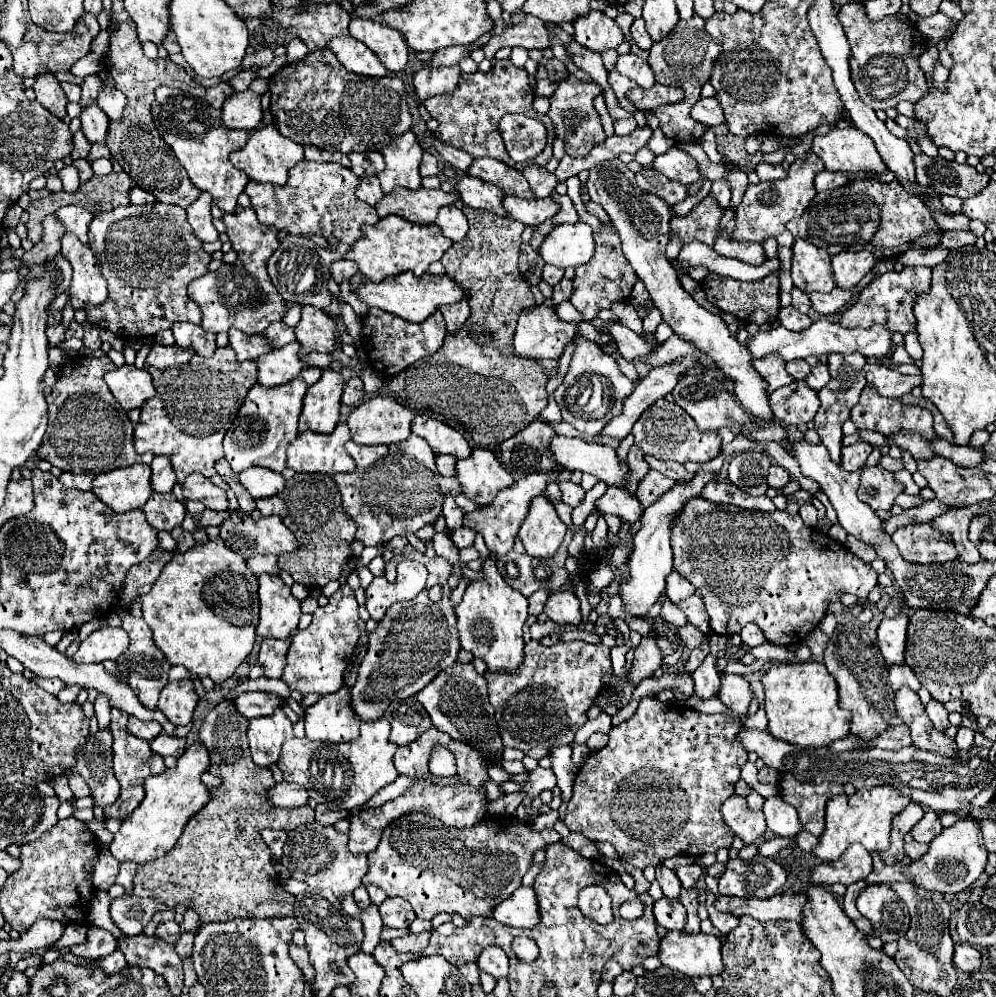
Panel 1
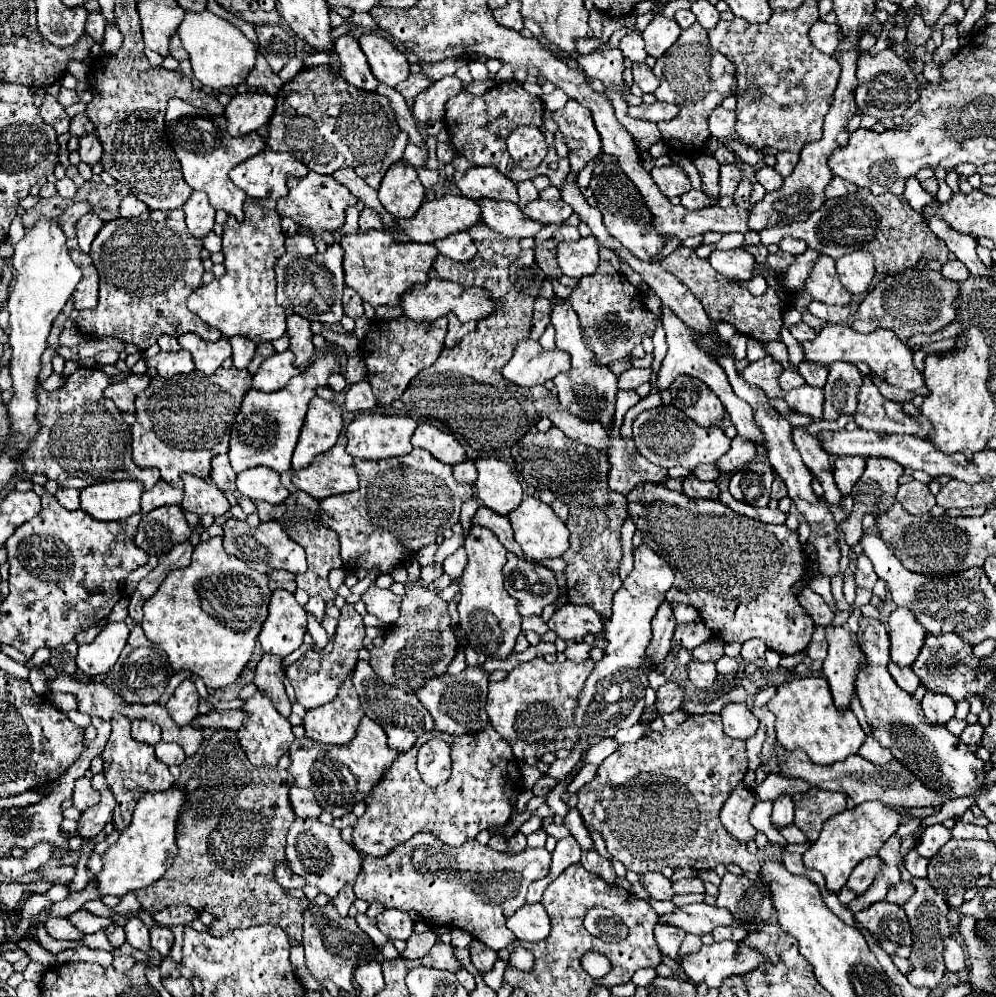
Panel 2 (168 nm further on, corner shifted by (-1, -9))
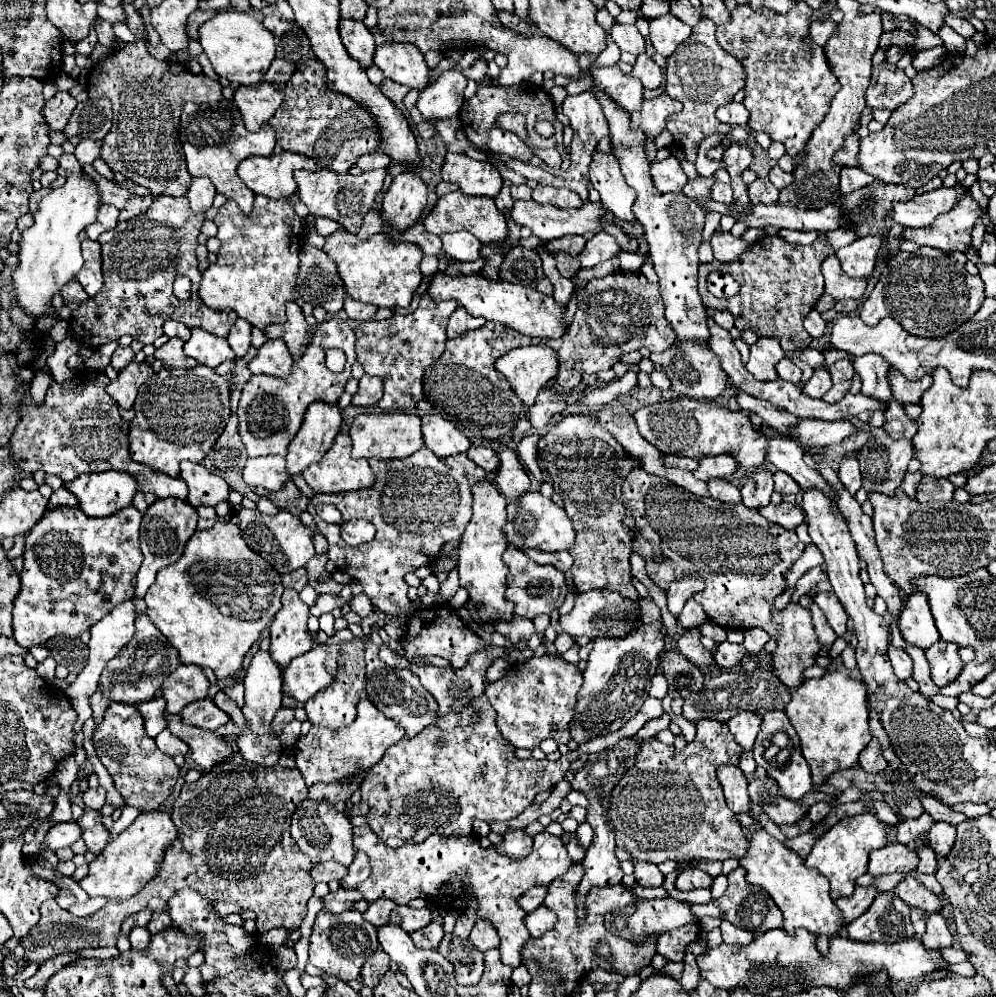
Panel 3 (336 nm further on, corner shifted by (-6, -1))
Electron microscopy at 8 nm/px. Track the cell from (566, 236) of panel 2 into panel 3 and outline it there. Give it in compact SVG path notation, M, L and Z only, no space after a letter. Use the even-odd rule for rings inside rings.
M566 235L562 239L554 239L554 241L548 241L545 247L550 252L555 251L568 251L570 255L578 255L580 249L584 247L586 239L582 235Z

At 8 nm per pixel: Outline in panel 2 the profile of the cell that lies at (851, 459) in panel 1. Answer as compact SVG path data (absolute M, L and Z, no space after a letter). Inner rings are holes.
M837 457L833 465L833 475L839 491L847 497L851 493L851 487L855 481L863 475L865 459L863 457Z

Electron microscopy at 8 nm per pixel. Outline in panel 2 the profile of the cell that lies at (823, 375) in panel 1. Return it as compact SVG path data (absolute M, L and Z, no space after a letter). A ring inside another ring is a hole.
M801 361L797 371L801 373L801 377L805 379L807 385L823 387L827 381L827 367L823 367L823 365L811 365L811 361Z

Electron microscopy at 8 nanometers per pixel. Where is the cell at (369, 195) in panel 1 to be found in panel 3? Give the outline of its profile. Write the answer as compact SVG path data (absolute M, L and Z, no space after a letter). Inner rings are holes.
M372 209L372 211L366 213L364 223L362 223L360 231L358 231L358 237L360 237L360 239L368 239L370 235L380 233L380 231L384 231L384 225L382 225L382 219L380 219L380 213L378 213L376 209Z

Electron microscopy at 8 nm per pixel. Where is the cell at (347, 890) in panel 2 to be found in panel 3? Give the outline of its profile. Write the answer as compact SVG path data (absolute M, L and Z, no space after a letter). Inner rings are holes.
M356 851L356 857L354 857L354 861L348 867L348 873L340 879L340 885L342 885L342 889L356 889L356 885L362 883L368 875L370 875L368 855Z

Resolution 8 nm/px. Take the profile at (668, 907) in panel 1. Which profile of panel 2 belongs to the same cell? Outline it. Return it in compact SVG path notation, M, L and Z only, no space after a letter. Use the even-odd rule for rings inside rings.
M661 923L655 925L655 941L657 941L657 947L659 947L659 951L663 955L667 955L671 959L677 959L677 953L679 953L679 947L681 947L683 937L685 937L685 931L679 929L679 927L661 925Z

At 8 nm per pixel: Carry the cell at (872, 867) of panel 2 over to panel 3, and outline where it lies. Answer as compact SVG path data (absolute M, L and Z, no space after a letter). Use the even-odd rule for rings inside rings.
M888 843L882 849L874 849L870 853L870 861L868 861L868 875L872 877L880 877L880 875L888 875L888 873L908 873L912 869L916 869L918 865L918 857L916 851L906 849L902 843Z

